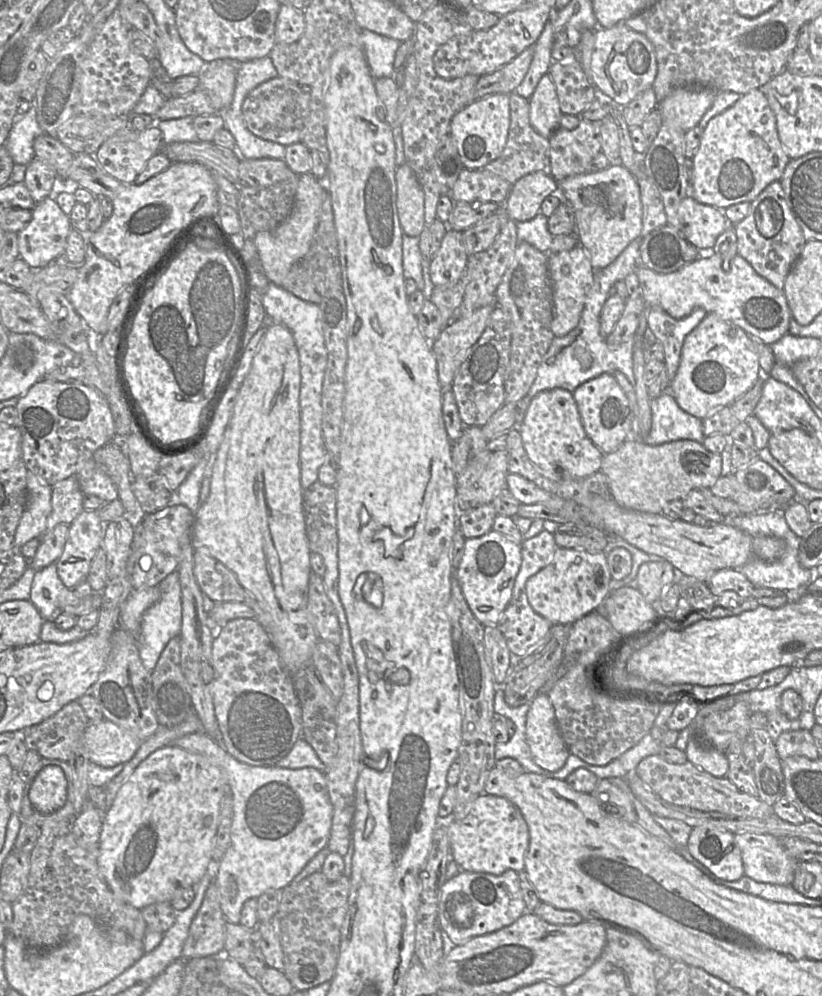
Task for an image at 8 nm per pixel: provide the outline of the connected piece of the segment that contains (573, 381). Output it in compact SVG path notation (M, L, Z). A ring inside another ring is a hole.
M639 237L633 240L610 265L601 270L595 271L593 285L587 295L578 325L567 335L563 337L555 337L553 339L547 353L543 357L541 364L539 365L537 376L529 392L524 398L517 402L517 419L515 420L514 428L518 428L518 430L520 430L520 425L524 420L525 414L532 399L542 391L551 390L554 388L564 388L570 392L573 392L582 383L603 373L612 374L615 371L622 372L632 385L635 384L633 361L635 336L634 339L627 340L626 342L622 342L617 345L609 345L606 341L607 336L604 336L601 332L600 314L607 297L610 295L612 286L617 281L622 281L629 274L636 272L636 269L639 266L641 238L642 237Z

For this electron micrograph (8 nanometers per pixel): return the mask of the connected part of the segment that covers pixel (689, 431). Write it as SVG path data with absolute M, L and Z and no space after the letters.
M663 393L651 400L652 426L645 437L651 445L675 440L703 442L703 421L684 411L671 393Z

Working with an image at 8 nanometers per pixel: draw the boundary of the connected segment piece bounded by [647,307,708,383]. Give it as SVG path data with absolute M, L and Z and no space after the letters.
M650 307L647 324L664 348L664 366L668 383L672 383L681 358L686 336L707 316L703 308L697 308L683 318L674 318L660 307Z

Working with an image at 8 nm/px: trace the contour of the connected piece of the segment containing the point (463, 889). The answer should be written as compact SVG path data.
M514 870L500 875L460 871L440 887L438 909L440 926L454 945L509 926L527 911L519 873Z

